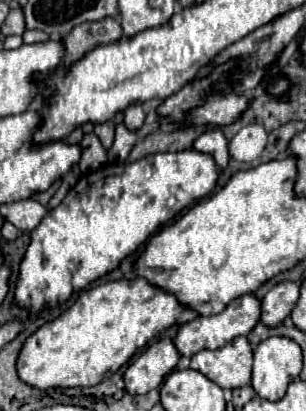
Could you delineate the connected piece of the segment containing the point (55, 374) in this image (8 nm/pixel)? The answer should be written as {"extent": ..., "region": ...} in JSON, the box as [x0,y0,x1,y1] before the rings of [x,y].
{"extent":[16,279,182,389],"region":[[[132,279],[132,281],[108,281],[102,285],[96,285],[88,291],[82,291],[72,307],[68,307],[60,317],[46,321],[42,327],[38,327],[22,345],[16,369],[18,377],[36,389],[52,389],[52,387],[92,387],[100,381],[108,379],[112,373],[116,373],[124,363],[128,363],[138,349],[144,349],[148,341],[152,341],[158,333],[174,325],[176,317],[182,313],[182,305],[178,299],[154,285],[150,285],[146,279]]]}

